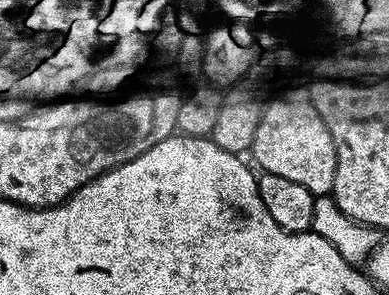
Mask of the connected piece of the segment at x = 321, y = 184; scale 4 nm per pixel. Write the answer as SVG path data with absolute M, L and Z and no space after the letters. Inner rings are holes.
M296 88L293 92L274 96L265 103L262 122L258 122L258 130L254 134L250 156L256 159L255 167L260 172L279 174L281 178L290 178L290 182L299 182L315 197L329 195L336 169L334 138L330 138L330 130L326 130L322 114L318 114L312 105L311 91L304 89L303 92Z

